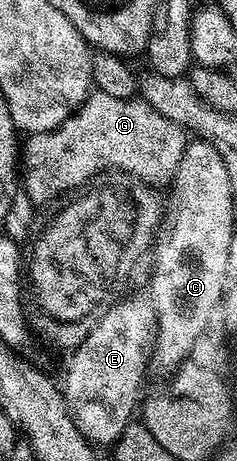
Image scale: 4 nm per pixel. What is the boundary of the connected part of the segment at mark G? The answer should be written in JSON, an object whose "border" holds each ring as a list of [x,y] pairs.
{"border":[[[93,90],[82,106],[69,119],[62,121],[60,127],[28,135],[25,140],[22,143],[22,191],[30,197],[32,203],[43,205],[54,202],[59,195],[67,196],[83,188],[96,176],[109,171],[122,171],[149,185],[171,184],[176,178],[176,170],[184,151],[188,148],[190,135],[185,128],[162,117],[162,113],[145,103],[143,98],[110,97],[107,93]]]}

